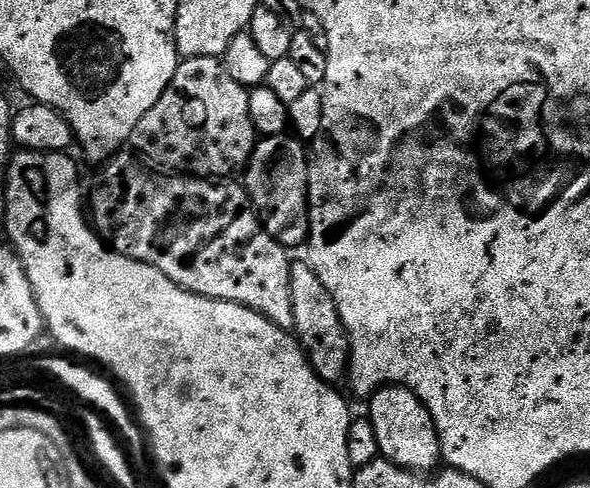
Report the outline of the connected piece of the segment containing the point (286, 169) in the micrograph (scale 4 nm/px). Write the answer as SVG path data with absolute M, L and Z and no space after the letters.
M291 135L265 137L256 144L245 170L245 188L255 204L259 220L289 251L306 246L311 231L311 220L307 210L307 162L308 150L302 140Z

